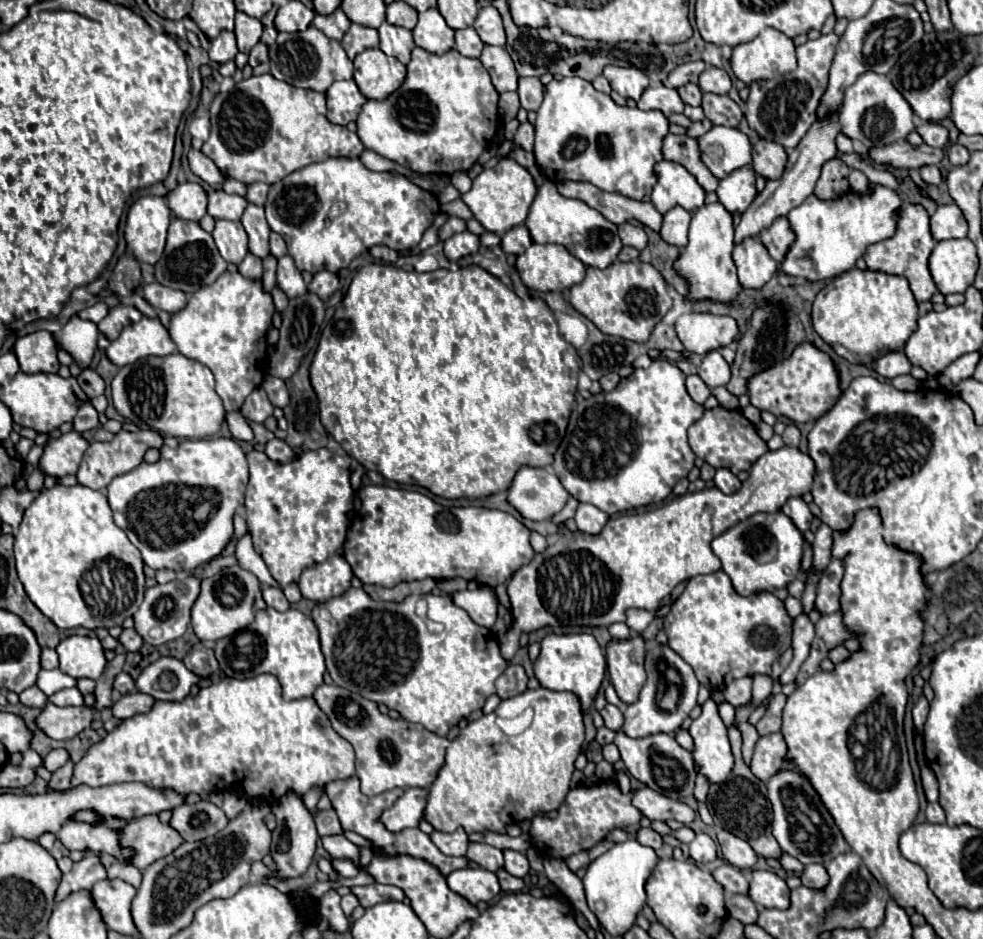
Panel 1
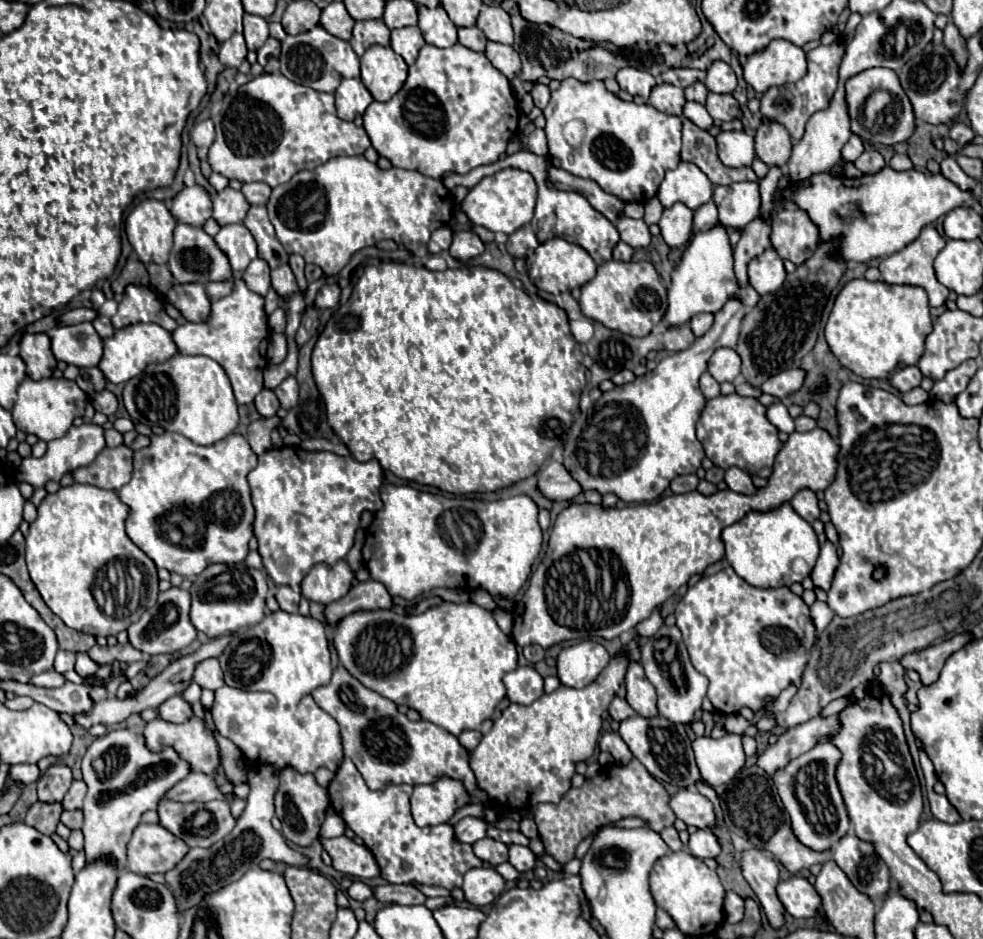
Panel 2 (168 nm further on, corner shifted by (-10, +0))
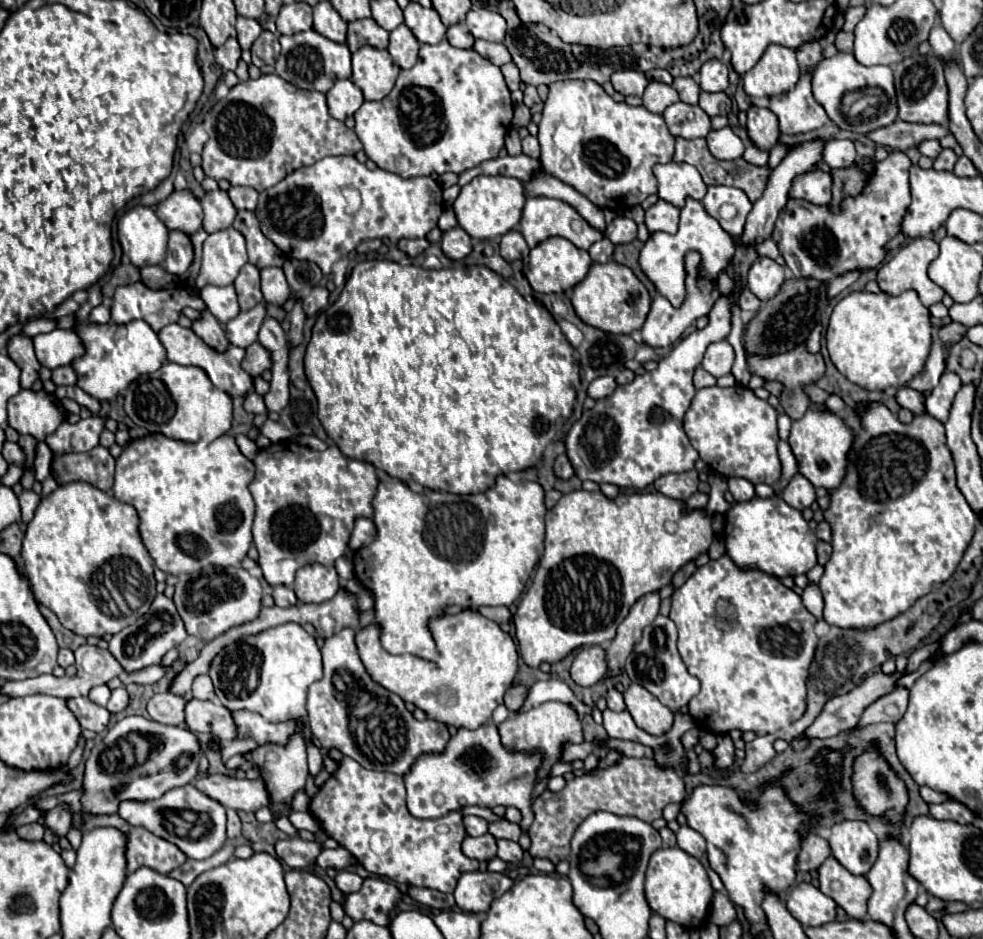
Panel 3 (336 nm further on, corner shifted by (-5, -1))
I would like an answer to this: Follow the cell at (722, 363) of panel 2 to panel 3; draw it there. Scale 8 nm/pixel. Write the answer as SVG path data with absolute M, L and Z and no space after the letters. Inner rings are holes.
M717 341L707 347L701 367L705 371L709 371L713 377L723 377L723 375L731 373L733 359L735 359L733 347L727 341Z

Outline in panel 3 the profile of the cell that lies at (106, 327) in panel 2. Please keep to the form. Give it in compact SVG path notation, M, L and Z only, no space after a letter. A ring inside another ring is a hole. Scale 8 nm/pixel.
M99 305L91 311L89 315L89 323L97 323L97 325L103 325L103 323L109 323L109 309L104 305Z

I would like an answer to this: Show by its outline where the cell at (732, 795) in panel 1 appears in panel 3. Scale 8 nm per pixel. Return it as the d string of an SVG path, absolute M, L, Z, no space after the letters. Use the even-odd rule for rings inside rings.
M811 831L801 835L801 851L797 855L797 869L801 871L817 869L831 855L831 849L827 847L829 847L827 841Z

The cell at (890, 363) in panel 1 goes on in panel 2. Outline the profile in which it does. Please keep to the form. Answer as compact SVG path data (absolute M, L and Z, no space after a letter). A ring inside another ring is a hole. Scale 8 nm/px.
M904 366L904 368L898 368L892 376L890 376L890 384L898 390L898 392L908 392L916 386L920 386L922 382L922 374L916 366Z

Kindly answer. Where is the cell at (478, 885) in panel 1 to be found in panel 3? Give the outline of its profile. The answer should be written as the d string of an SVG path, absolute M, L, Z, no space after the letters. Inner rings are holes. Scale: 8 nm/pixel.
M467 871L459 877L455 887L455 901L463 911L481 913L487 911L491 901L511 889L513 881L503 873L491 871Z

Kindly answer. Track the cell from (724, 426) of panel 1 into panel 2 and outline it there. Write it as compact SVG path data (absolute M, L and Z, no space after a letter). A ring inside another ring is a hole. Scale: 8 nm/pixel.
M740 394L716 396L706 402L702 416L696 424L696 436L702 442L706 456L722 470L738 466L750 476L770 478L774 458L780 452L778 428L766 418L766 406L758 398L746 398Z

